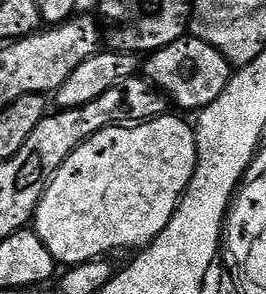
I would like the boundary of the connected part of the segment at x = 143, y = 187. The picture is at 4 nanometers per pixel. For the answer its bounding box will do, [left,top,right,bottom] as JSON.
[32,116,197,267]

